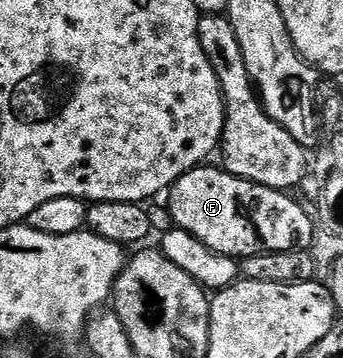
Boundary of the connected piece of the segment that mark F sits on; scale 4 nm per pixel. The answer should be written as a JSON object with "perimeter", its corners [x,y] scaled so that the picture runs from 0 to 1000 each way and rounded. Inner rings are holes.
{"perimeter":[[[589,458],[574,466],[574,472],[560,475],[557,480],[545,480],[536,486],[522,506],[507,514],[507,520],[493,522],[487,534],[487,556],[493,553],[493,598],[499,606],[504,606],[501,628],[513,634],[513,640],[531,642],[534,648],[557,648],[557,659],[569,659],[569,670],[580,670],[592,682],[603,682],[603,693],[615,693],[615,704],[633,704],[638,709],[647,709],[650,715],[662,721],[685,721],[694,726],[711,726],[717,721],[741,721],[746,709],[758,707],[808,707],[813,701],[854,701],[854,698],[872,698],[872,701],[892,701],[895,696],[904,696],[910,690],[915,662],[924,651],[921,631],[913,631],[915,612],[910,609],[910,601],[898,598],[889,587],[886,573],[872,564],[860,564],[848,550],[851,545],[828,545],[822,553],[828,553],[825,561],[816,564],[813,581],[816,587],[805,587],[805,564],[796,561],[799,553],[808,553],[805,534],[778,528],[770,520],[761,517],[743,517],[738,508],[723,508],[720,503],[708,503],[706,497],[688,497],[685,489],[668,483],[665,475],[653,469],[636,469],[636,475],[618,475],[618,461],[609,458]],[[732,575],[743,575],[749,581],[761,581],[761,603],[764,609],[743,609],[732,615],[726,609],[726,598],[720,589],[714,589],[714,581],[726,581]]]}

